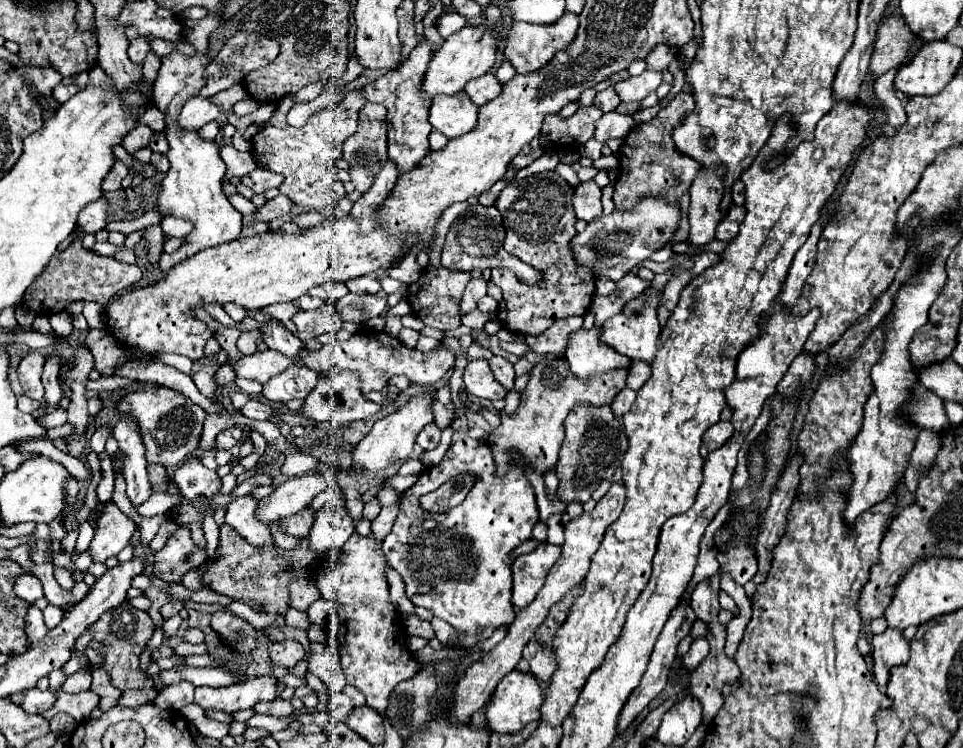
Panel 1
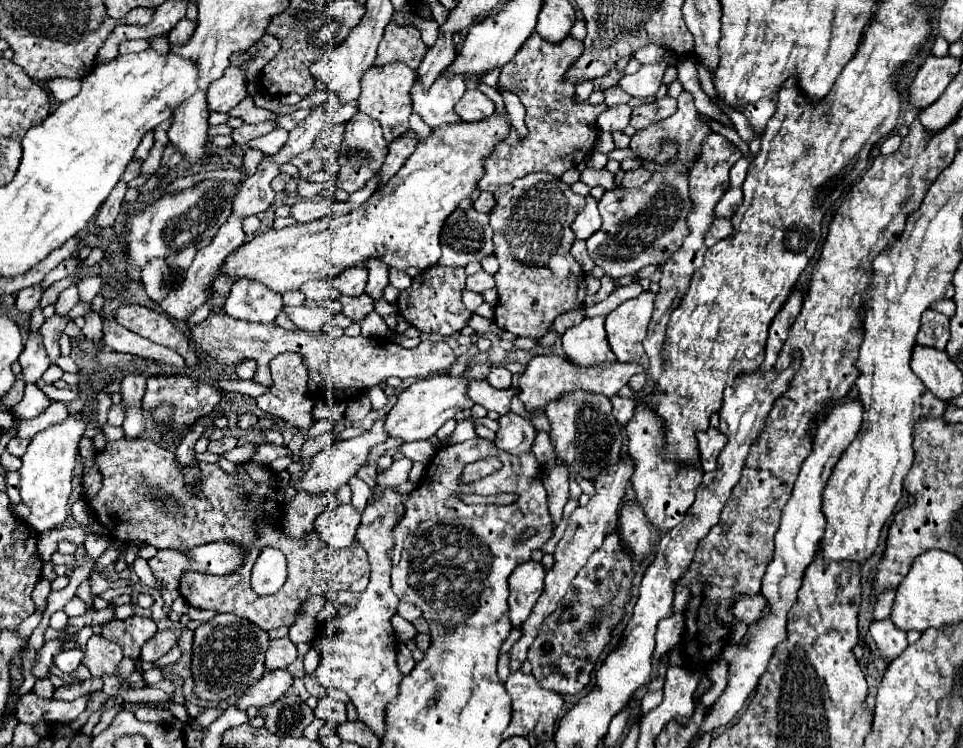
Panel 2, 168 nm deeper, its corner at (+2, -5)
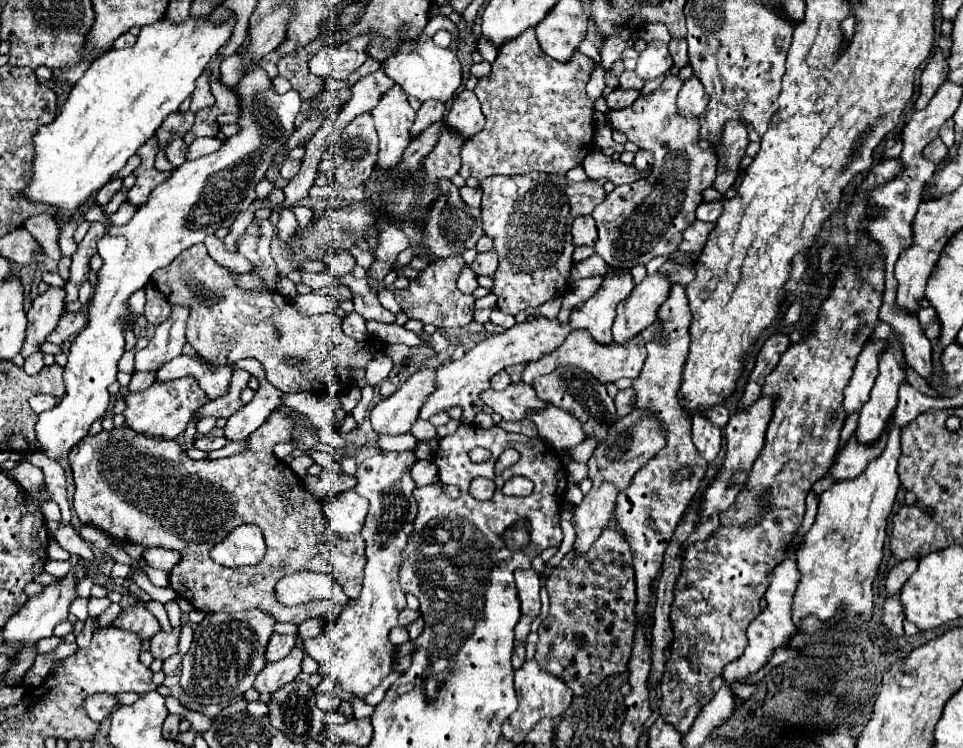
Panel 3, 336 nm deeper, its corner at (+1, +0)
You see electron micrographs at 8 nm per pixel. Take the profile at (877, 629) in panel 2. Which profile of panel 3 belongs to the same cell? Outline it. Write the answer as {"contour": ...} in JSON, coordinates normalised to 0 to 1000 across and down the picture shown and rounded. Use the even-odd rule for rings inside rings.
{"contour":[[[935,793],[930,795],[924,795],[920,803],[918,803],[918,822],[916,822],[916,833],[918,838],[928,846],[928,849],[937,849],[939,841],[937,841],[937,833],[939,833],[939,811],[935,806]]]}

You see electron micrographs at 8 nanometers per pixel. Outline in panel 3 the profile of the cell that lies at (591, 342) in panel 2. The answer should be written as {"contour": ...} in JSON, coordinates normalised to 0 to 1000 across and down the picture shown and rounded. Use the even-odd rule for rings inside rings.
{"contour":[[[633,357],[623,386],[600,416],[594,416],[592,434],[596,440],[611,440],[621,459],[633,459],[640,410],[654,394],[656,386],[658,373],[654,362]]]}

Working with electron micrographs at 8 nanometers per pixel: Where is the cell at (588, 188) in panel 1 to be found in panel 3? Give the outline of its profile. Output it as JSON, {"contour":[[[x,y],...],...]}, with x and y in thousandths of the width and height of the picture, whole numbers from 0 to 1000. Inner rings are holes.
{"contour":[[[613,287],[600,290],[594,301],[594,325],[596,325],[596,330],[615,330],[619,320],[621,320],[621,311],[619,311],[617,293]]]}

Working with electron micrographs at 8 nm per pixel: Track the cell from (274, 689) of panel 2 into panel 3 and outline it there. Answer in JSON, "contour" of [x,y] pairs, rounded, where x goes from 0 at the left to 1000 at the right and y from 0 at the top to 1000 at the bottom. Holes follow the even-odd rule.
{"contour":[[[307,862],[305,870],[301,870],[301,876],[297,876],[297,881],[291,881],[287,886],[276,886],[264,910],[264,918],[268,921],[268,926],[285,926],[293,916],[305,910],[312,900],[316,876],[318,876],[316,868],[312,862]]]}

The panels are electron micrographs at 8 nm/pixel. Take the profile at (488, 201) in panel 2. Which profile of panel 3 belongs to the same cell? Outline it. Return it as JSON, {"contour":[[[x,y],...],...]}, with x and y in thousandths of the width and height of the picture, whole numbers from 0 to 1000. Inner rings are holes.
{"contour":[[[480,250],[478,253],[478,261],[480,261],[480,266],[482,266],[482,271],[484,274],[488,274],[488,277],[498,277],[498,266],[501,266],[501,253],[488,253],[488,250]]]}

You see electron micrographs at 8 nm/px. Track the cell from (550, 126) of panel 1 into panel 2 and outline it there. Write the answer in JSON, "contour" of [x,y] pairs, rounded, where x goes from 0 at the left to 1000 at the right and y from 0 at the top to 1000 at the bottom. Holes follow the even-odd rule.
{"contour":[[[553,43],[553,48],[549,48],[549,53],[539,64],[537,75],[520,91],[520,115],[535,123],[547,144],[545,166],[549,182],[541,187],[539,195],[529,195],[526,190],[516,193],[512,209],[504,217],[506,230],[497,241],[502,257],[514,257],[514,251],[553,230],[570,230],[580,238],[587,227],[599,222],[607,209],[612,209],[622,182],[618,158],[628,147],[628,142],[614,142],[612,136],[597,142],[597,115],[585,104],[587,94],[603,75],[603,70],[605,59],[595,48],[589,48],[583,59],[570,59]]]}

